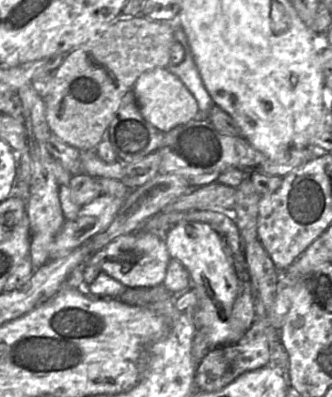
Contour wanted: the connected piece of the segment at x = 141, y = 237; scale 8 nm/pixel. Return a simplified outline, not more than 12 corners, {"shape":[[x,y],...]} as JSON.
{"shape":[[138,230],[87,262],[128,289],[163,283],[163,239]]}

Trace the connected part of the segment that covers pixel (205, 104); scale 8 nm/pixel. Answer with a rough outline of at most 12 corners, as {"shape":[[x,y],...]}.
{"shape":[[178,26],[174,38],[184,49],[183,60],[166,69],[197,102],[199,118],[214,106],[207,93],[185,33]]}

